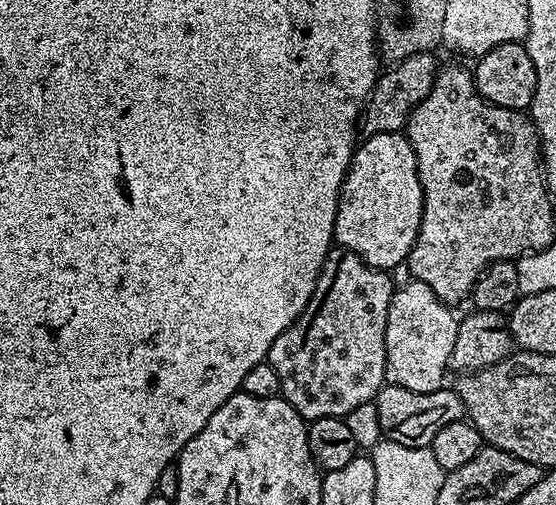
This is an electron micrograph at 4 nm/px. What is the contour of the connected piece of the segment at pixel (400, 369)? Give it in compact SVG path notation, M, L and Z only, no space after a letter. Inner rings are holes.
M416 280L405 281L397 286L388 303L388 323L384 335L384 347L386 348L386 379L389 384L399 385L408 391L436 391L443 388L442 381L450 369L450 356L452 347L456 343L456 331L459 318L454 317L455 310L446 302L439 299L436 291L428 287L428 283L420 283Z

